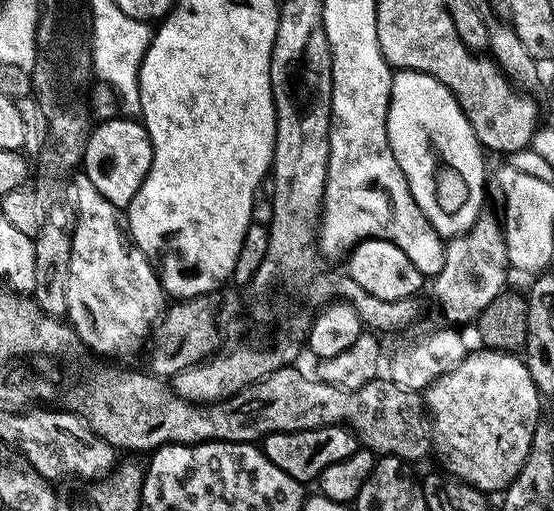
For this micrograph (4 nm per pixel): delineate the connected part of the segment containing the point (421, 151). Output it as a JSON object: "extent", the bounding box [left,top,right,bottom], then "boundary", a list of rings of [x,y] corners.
{"extent":[386,71,487,238],"boundary":[[[395,71],[390,81],[390,105],[386,125],[388,142],[392,146],[396,166],[400,166],[408,182],[408,190],[416,206],[424,214],[424,218],[443,238],[463,236],[484,211],[482,199],[486,196],[485,158],[487,157],[484,155],[482,145],[478,143],[468,118],[464,118],[448,86],[436,82],[436,78],[423,72]]]}

